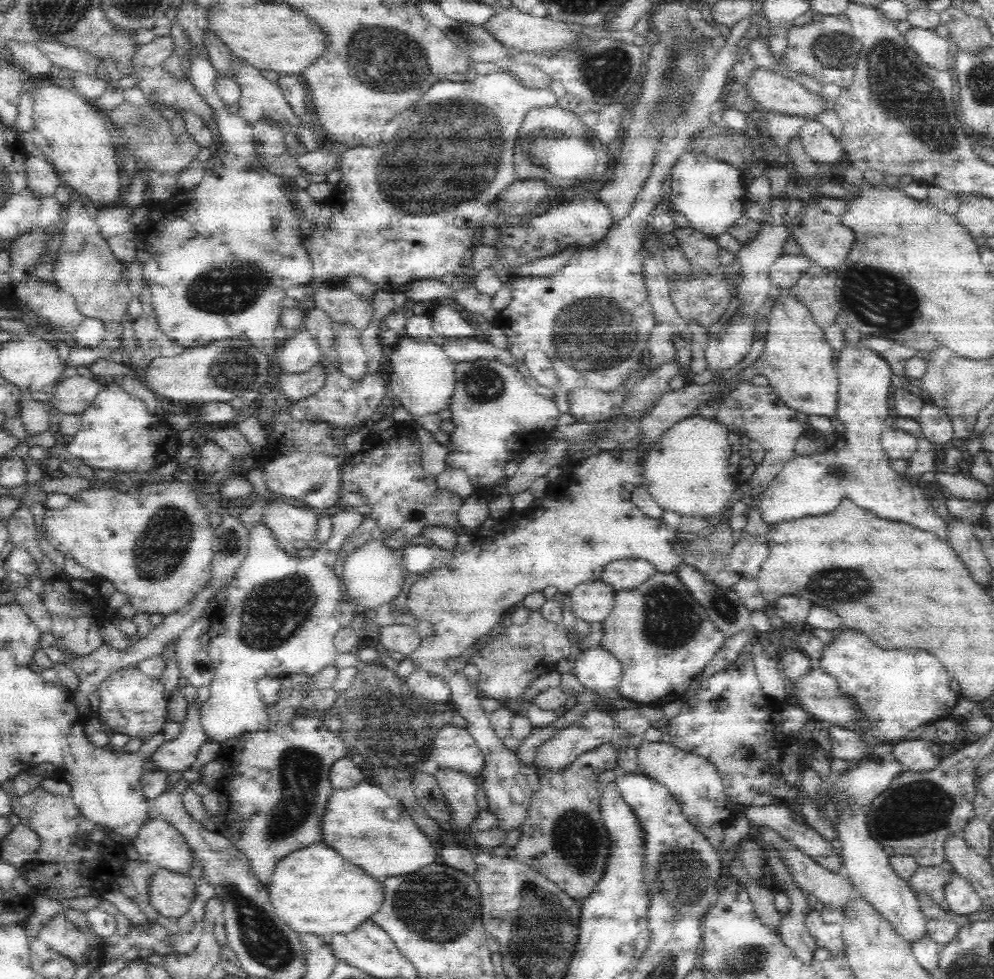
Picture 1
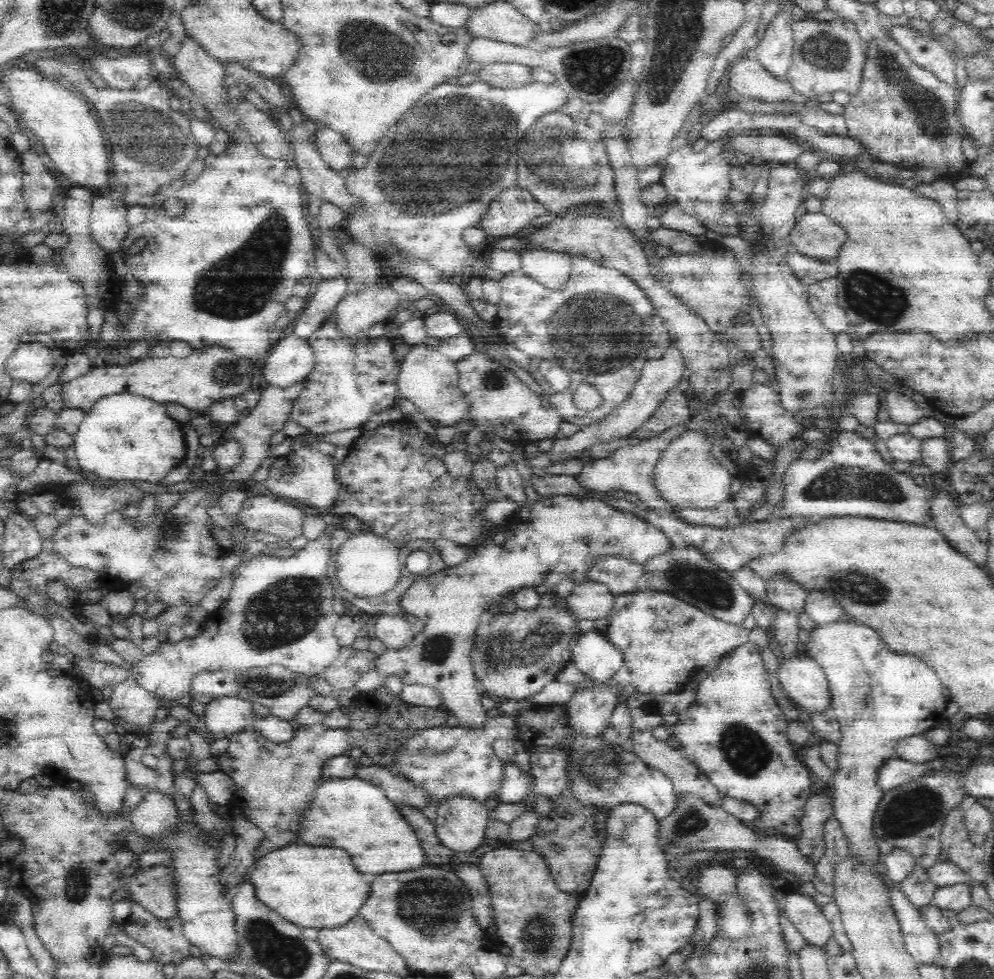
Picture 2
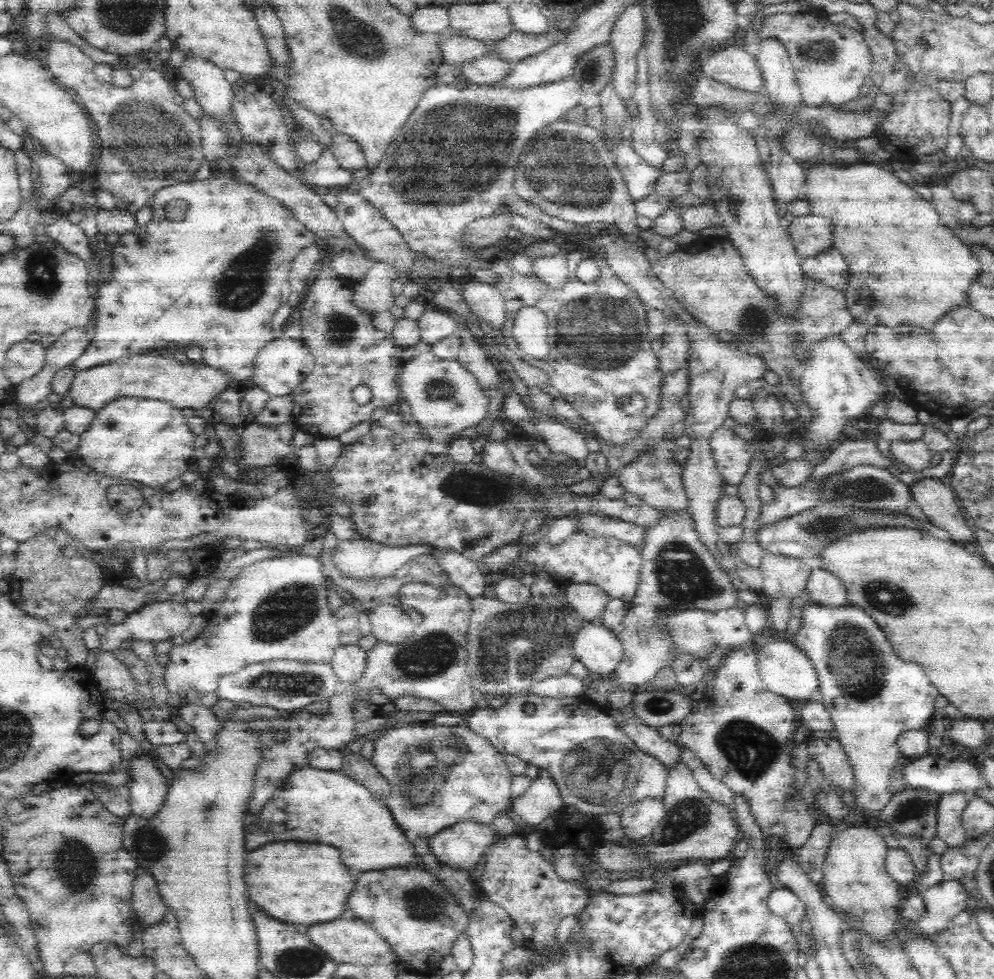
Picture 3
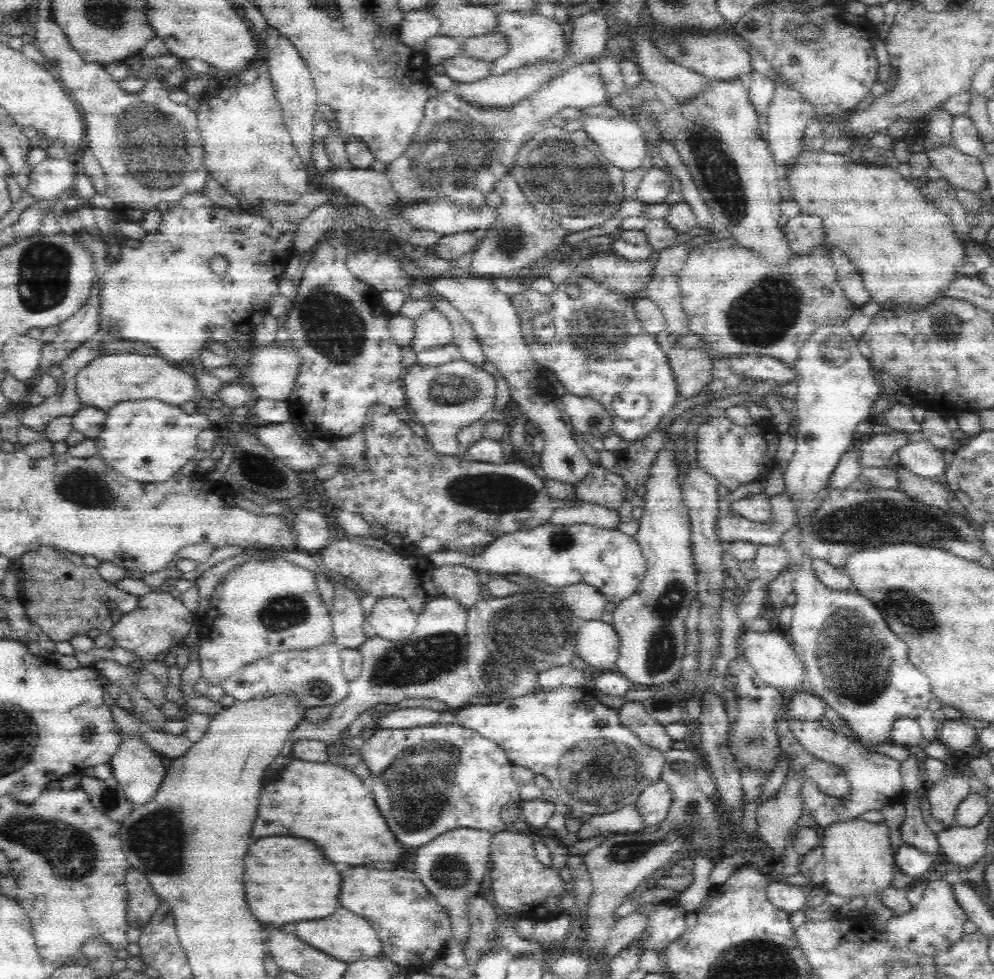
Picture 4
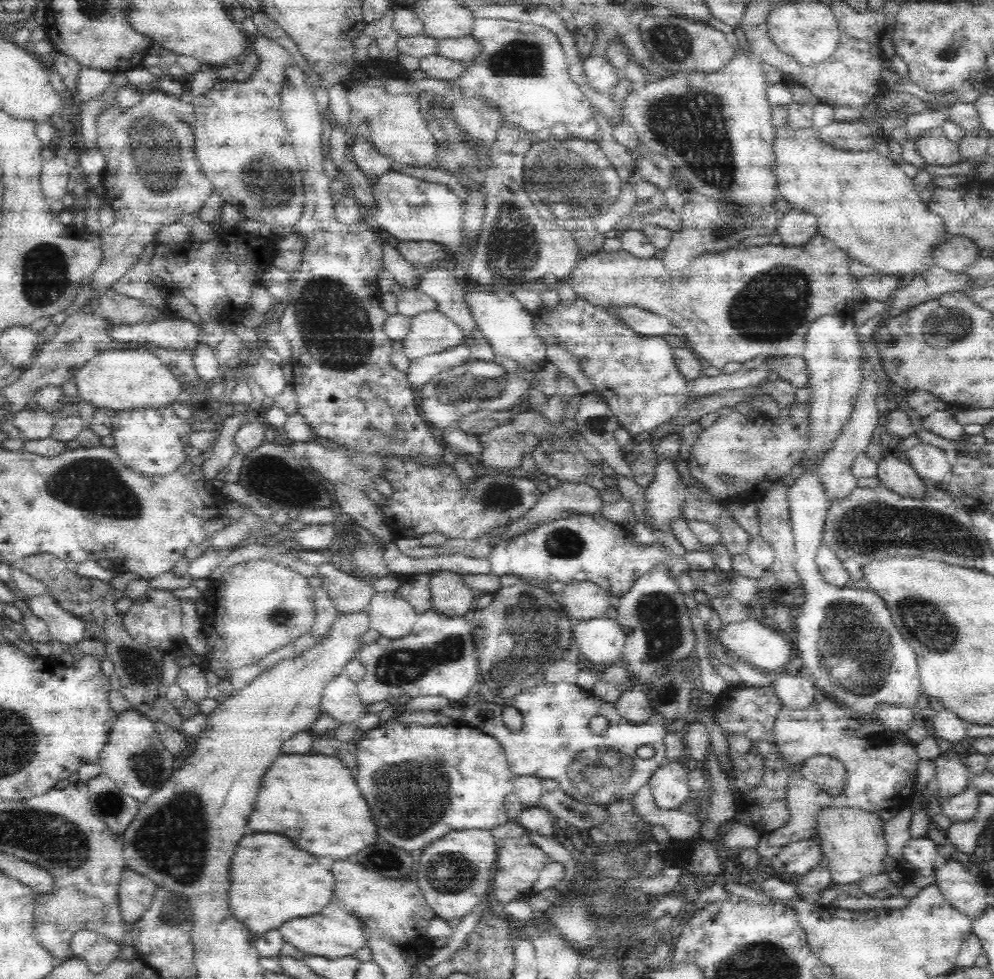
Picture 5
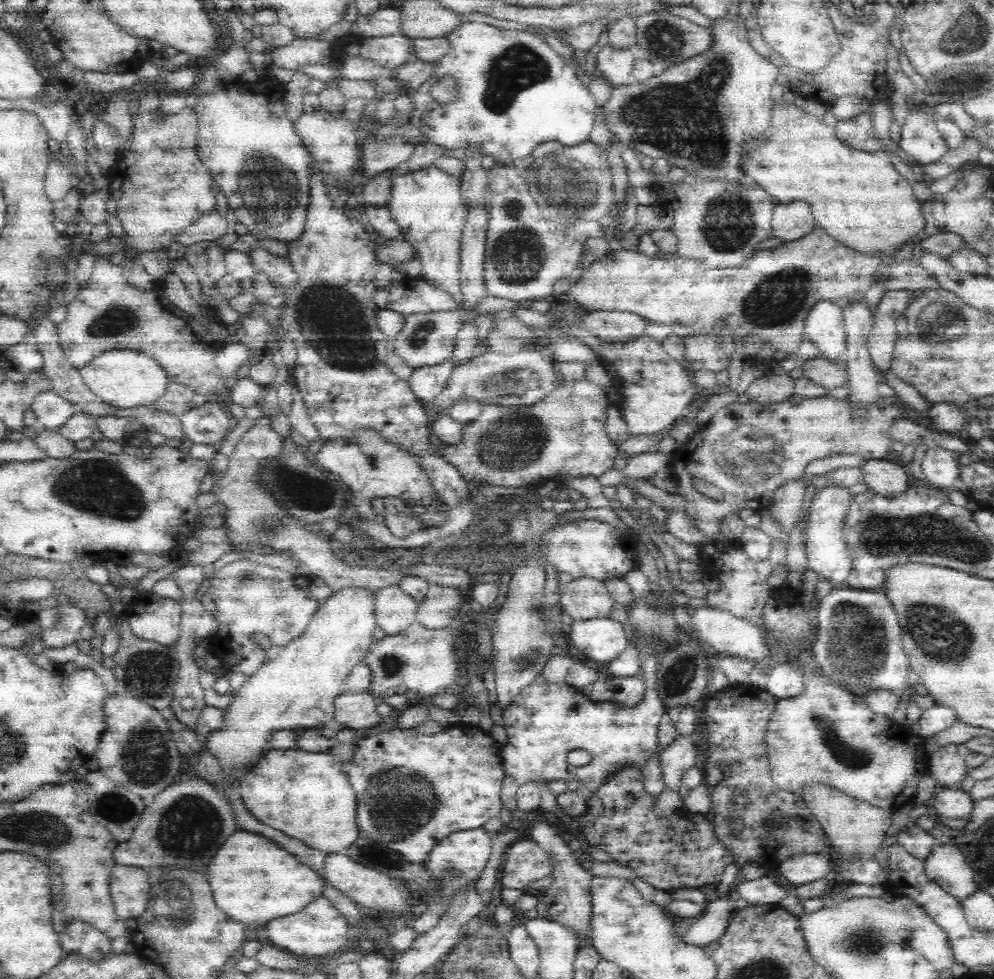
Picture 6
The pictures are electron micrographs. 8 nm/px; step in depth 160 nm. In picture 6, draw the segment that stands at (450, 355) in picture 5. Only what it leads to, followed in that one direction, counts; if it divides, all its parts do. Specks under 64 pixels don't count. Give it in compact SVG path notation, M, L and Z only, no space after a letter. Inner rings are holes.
M450 360L439 366L417 369L407 380L413 396L420 404L432 404L448 384L453 370L454 365Z

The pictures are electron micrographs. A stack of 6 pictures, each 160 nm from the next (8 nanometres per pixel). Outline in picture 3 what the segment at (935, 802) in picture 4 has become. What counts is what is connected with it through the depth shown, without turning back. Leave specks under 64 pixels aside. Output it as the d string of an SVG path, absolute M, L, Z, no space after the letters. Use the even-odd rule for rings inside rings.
M950 792L938 798L937 836L950 848L960 846L967 838L961 816L973 797L973 792Z

